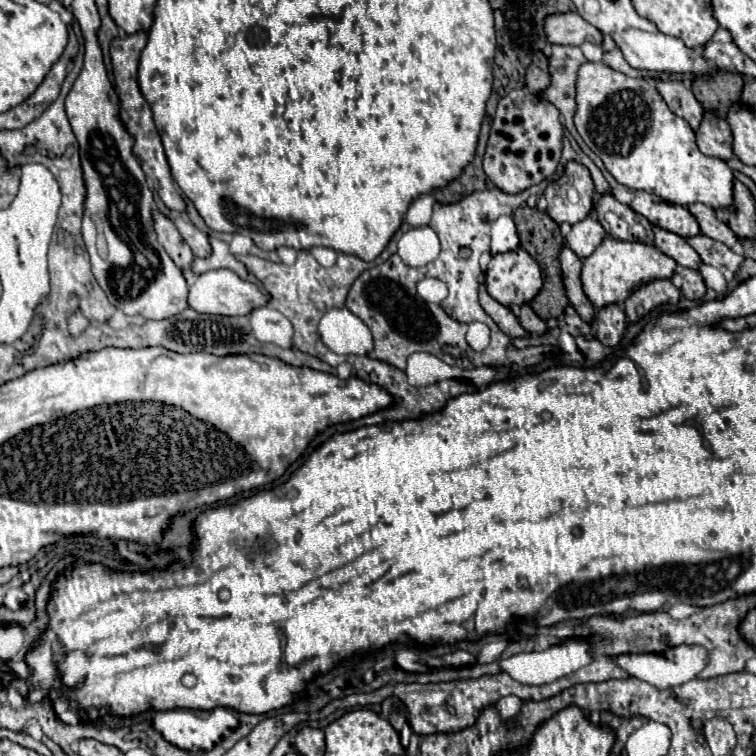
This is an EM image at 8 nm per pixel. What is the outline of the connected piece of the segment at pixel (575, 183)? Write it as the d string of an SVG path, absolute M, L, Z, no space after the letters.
M568 162L562 178L546 186L544 198L548 200L548 214L554 222L576 224L592 210L594 184L586 166Z

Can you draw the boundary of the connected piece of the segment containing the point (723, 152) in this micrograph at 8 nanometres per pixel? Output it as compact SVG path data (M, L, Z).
M704 112L700 128L696 130L696 144L706 156L714 156L720 160L728 160L734 156L728 122L724 118L714 116L712 112Z

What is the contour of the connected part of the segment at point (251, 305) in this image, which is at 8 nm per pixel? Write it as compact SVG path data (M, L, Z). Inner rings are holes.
M210 270L196 278L188 292L188 306L200 314L222 314L222 316L246 316L250 310L264 306L268 294L262 294L256 284L242 280L232 270Z

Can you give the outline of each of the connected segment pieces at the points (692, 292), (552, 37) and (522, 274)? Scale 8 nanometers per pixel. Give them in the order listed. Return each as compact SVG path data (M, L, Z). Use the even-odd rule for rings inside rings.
M678 268L678 274L682 276L682 288L680 290L686 298L698 300L698 298L704 296L706 286L704 286L700 270L696 270L696 268Z
M556 12L544 18L544 34L550 44L572 44L582 42L600 44L602 32L588 24L578 12Z
M522 248L494 254L486 270L486 288L504 306L530 302L542 288L540 266Z

